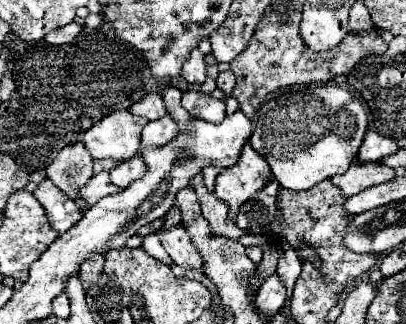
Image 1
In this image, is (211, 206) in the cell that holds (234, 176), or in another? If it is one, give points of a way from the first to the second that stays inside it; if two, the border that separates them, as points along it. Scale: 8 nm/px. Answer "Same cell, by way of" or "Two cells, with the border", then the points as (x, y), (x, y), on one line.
Two cells, with the border (214, 192), (216, 193), (216, 196), (220, 198), (221, 201), (225, 202), (225, 205), (228, 205), (228, 218), (233, 223), (236, 223)

